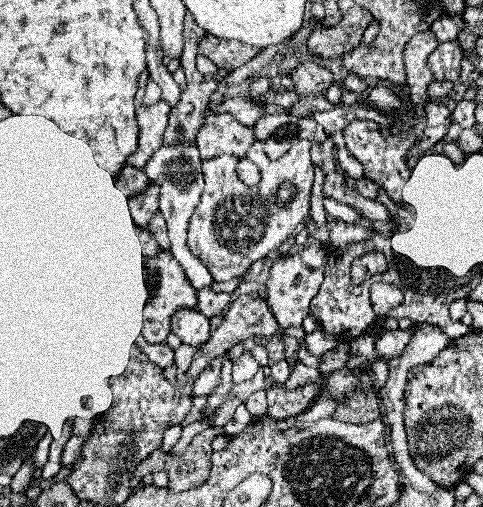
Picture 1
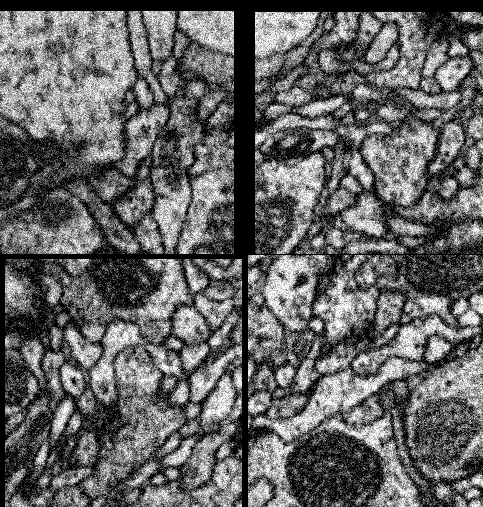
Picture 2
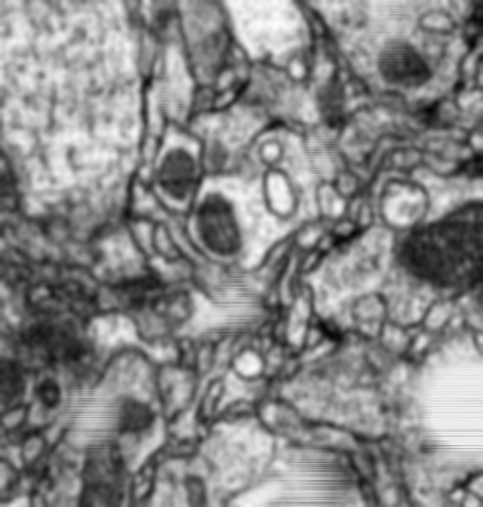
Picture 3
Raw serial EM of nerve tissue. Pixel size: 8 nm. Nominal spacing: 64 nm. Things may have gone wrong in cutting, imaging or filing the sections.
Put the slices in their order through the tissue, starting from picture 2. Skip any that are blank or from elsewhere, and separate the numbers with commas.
2, 1, 3

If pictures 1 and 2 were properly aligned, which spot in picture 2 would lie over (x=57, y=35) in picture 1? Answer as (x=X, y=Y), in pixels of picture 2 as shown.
(x=49, y=45)

